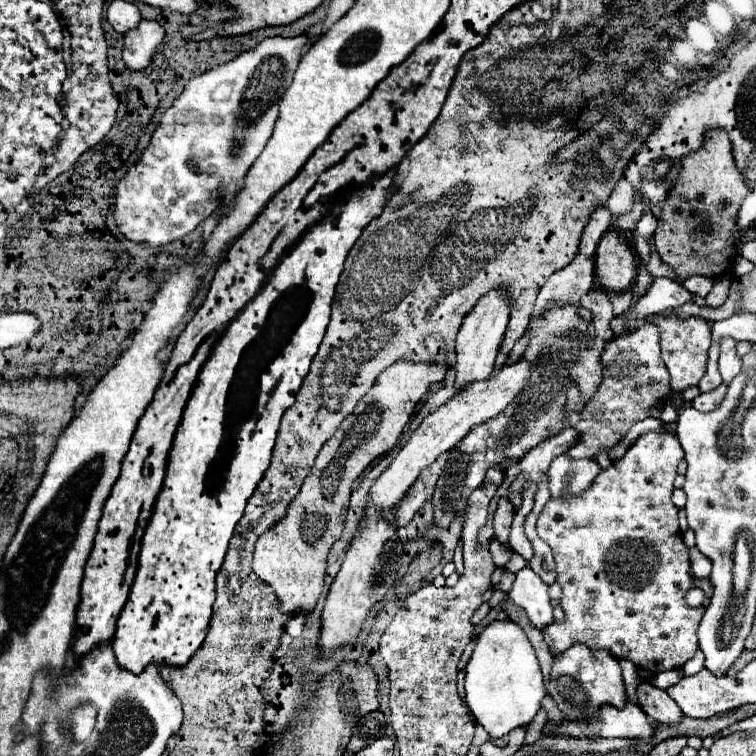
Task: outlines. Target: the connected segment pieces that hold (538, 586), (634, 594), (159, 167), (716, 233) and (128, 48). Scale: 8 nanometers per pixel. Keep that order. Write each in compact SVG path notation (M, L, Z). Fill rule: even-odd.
M524 567L522 571L516 573L516 581L508 597L526 609L530 621L542 629L552 621L552 603L548 597L548 585L530 569Z
M670 429L662 433L646 431L628 447L622 459L602 469L584 493L564 493L546 503L538 517L536 531L552 549L558 575L556 581L564 591L560 603L566 613L562 623L552 621L544 631L550 653L558 655L572 647L572 643L584 643L592 649L604 649L614 657L624 657L650 673L678 669L696 653L696 631L706 605L692 609L686 605L684 595L692 587L698 587L704 591L706 599L710 599L712 587L708 579L702 581L690 573L688 547L678 527L678 509L670 499L676 467L682 459L684 451Z
M308 33L290 39L262 39L254 49L244 51L232 61L216 65L214 69L192 77L184 85L184 91L174 99L174 103L158 121L158 127L152 133L152 139L140 159L116 185L112 215L124 239L162 247L170 241L182 239L204 219L208 219L216 211L216 207L228 205L234 199L244 175L272 137L274 123L278 119L278 103L284 91L290 87L292 75L308 43Z
M708 127L702 147L684 155L680 159L680 165L682 169L678 173L678 179L668 191L668 197L658 215L658 227L654 233L658 255L676 271L678 279L688 279L692 275L724 275L732 267L734 241L740 233L736 215L742 199L748 195L744 177L732 157L728 133L720 127ZM704 221L712 223L712 231L694 235L692 229L700 229Z
M142 19L136 29L124 33L124 53L122 59L128 69L146 69L150 65L156 47L164 39L164 29L156 21Z

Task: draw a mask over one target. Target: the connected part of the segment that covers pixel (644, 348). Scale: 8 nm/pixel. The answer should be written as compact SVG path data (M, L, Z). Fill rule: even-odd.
M642 323L636 329L612 337L602 355L602 365L604 379L598 393L582 411L582 419L574 425L574 429L578 429L582 435L580 441L568 451L568 455L574 459L594 459L600 451L610 451L634 423L648 417L648 409L656 401L670 395L668 371L660 355L658 331L652 327L652 323Z

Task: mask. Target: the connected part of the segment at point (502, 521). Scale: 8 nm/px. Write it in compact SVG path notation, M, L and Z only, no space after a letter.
M502 497L498 503L498 509L494 513L494 539L500 541L504 547L508 547L508 535L510 535L510 525L512 525L512 503L510 499Z

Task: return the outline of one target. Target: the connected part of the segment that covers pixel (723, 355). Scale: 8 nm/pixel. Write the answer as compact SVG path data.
M720 339L720 373L724 383L730 383L742 371L742 359L736 355L736 339Z

